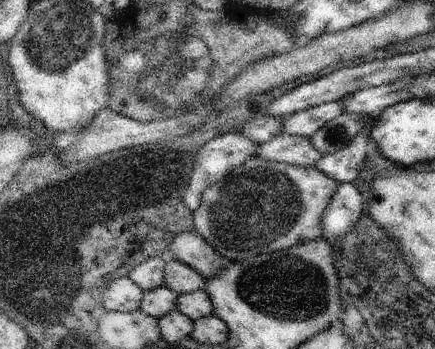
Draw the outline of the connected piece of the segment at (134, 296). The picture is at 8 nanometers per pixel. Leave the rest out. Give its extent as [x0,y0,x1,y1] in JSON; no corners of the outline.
[104,278,143,313]

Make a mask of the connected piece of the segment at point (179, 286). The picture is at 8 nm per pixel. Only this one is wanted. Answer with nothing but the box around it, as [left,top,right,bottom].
[165,258,206,294]

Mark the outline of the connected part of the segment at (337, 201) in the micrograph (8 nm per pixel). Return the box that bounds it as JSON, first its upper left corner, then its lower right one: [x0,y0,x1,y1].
[323,183,362,238]

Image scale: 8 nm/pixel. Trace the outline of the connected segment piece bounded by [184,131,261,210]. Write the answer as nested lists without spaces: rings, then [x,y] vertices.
[[[231,132],[219,137],[213,138],[207,142],[198,151],[196,162],[194,163],[194,174],[188,186],[188,192],[184,196],[184,204],[190,210],[196,210],[200,206],[202,195],[210,186],[220,182],[225,176],[228,176],[237,166],[252,160],[257,156],[261,144],[256,139],[251,139],[246,133]]]

